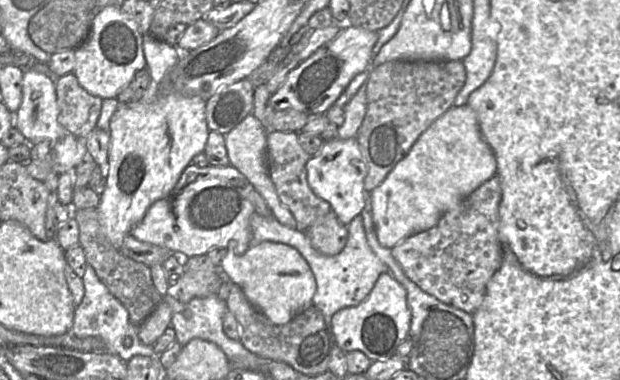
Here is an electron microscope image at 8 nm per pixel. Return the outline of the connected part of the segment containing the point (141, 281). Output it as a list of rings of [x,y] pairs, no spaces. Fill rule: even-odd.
[[[97,209],[72,211],[72,216],[79,226],[79,243],[86,262],[94,268],[111,294],[127,309],[130,321],[140,325],[162,301],[162,296],[153,284],[150,267],[162,265],[173,253],[165,247],[139,241],[130,234],[124,238],[121,247],[116,249],[102,231]]]

